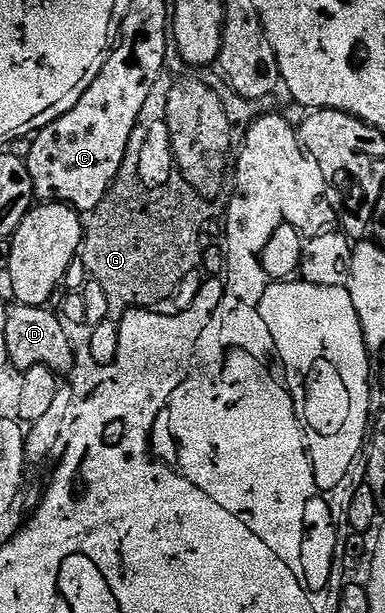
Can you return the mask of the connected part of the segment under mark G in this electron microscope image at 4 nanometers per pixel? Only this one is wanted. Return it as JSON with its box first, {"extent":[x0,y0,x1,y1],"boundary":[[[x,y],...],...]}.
{"extent":[80,122,210,316],"boundary":[[[165,122],[162,126],[144,126],[146,128],[146,136],[131,136],[130,143],[126,149],[126,159],[120,168],[118,178],[111,184],[110,190],[104,196],[104,200],[93,212],[85,219],[84,237],[82,240],[82,248],[80,251],[80,260],[86,266],[86,273],[91,279],[98,281],[98,286],[102,289],[102,294],[106,297],[106,306],[111,310],[109,312],[114,316],[121,316],[127,310],[136,310],[139,308],[158,308],[161,302],[166,302],[178,289],[182,286],[182,281],[193,272],[198,266],[198,261],[202,258],[202,229],[206,226],[210,214],[206,211],[208,205],[207,199],[201,198],[197,192],[195,183],[191,181],[187,175],[183,174],[178,168],[176,161],[176,151],[170,141],[170,129]]]}

